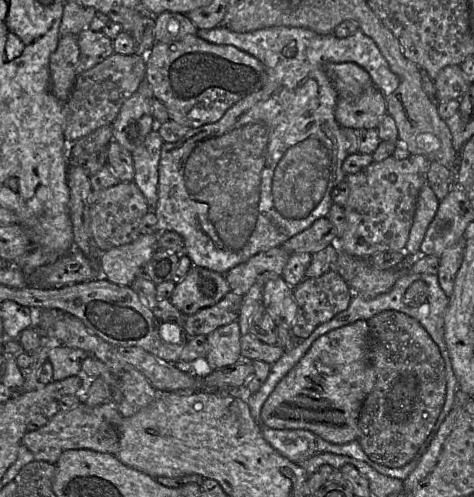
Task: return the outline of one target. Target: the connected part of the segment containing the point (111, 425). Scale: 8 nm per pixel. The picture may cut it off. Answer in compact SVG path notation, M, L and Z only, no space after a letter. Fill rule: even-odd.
M82 401L70 410L60 410L44 426L34 431L27 431L21 444L32 452L34 460L51 464L55 464L60 455L69 449L90 449L116 455L119 451L119 426L122 419L112 402L91 407Z

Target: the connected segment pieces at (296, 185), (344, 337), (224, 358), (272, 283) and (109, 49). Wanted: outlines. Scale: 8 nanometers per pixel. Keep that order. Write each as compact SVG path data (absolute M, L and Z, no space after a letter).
M221 24L212 29L198 29L198 37L218 45L232 45L257 58L265 67L267 80L264 86L232 105L218 121L198 128L191 128L181 139L176 142L164 142L160 150L158 166L158 200L153 208L157 216L157 234L165 230L173 230L181 235L184 240L184 254L192 262L192 266L207 268L211 271L225 274L233 267L246 262L252 256L281 246L285 241L296 234L309 228L317 219L327 217L333 204L332 191L339 183L345 181L346 174L342 164L349 156L349 142L346 139L343 127L335 119L335 107L339 98L336 89L324 71L324 65L333 63L355 63L367 71L373 85L376 86L387 98L399 86L400 78L390 70L386 59L381 54L375 42L359 29L346 38L337 38L333 34L321 35L301 27L274 26L251 32L234 32Z
M365 320L319 337L270 394L262 407L261 421L273 429L308 430L333 444L357 440L360 410L375 384L375 372L368 357L368 337Z
M237 320L215 329L206 336L206 361L211 371L235 364L242 359L240 337Z
M282 276L269 279L263 287L263 305L276 323L291 330L297 313L293 288Z
M87 28L77 36L79 61L76 74L79 75L103 62L114 53L113 41L101 31Z

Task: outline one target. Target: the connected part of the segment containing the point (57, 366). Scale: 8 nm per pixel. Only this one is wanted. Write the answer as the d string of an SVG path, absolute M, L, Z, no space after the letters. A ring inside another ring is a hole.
M57 347L49 352L48 359L53 366L53 381L61 381L82 375L82 363L89 354L78 348Z

